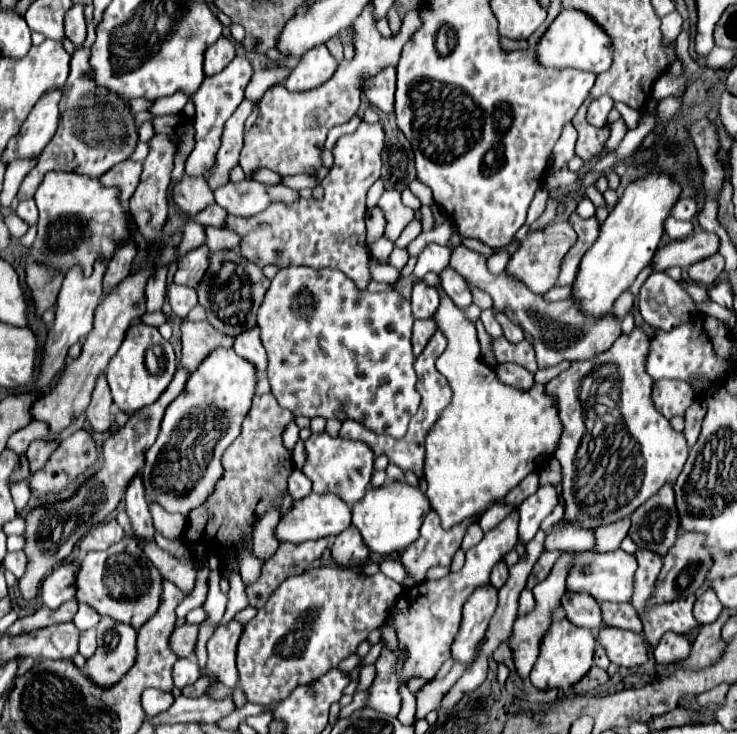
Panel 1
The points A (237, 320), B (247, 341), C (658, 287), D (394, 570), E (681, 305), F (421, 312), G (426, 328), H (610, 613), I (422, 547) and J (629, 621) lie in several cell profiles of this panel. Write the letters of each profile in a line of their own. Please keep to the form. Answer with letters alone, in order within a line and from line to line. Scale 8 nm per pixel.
A
B
C E
D
F
G
H J
I

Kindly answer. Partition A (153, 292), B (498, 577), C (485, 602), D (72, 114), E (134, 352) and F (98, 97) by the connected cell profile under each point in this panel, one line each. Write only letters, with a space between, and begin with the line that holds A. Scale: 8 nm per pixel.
A
B
C
D F
E

